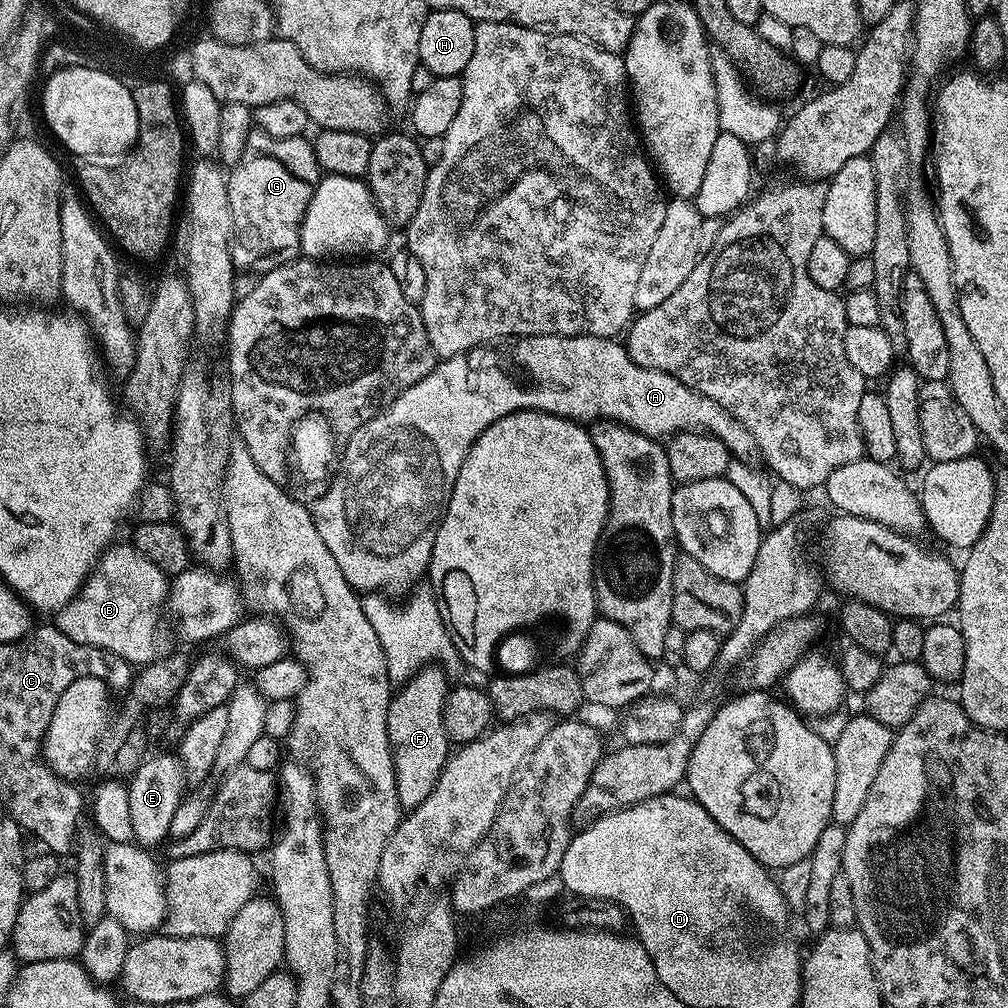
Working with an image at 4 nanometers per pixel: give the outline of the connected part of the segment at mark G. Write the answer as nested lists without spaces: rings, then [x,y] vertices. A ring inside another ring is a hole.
[[[252,131],[246,150],[242,150],[242,158],[231,165],[227,173],[232,215],[232,264],[236,269],[244,274],[263,274],[289,264],[301,255],[300,223],[321,175],[322,169],[316,160],[316,149],[311,139],[304,136],[270,138],[270,134],[265,132]]]

